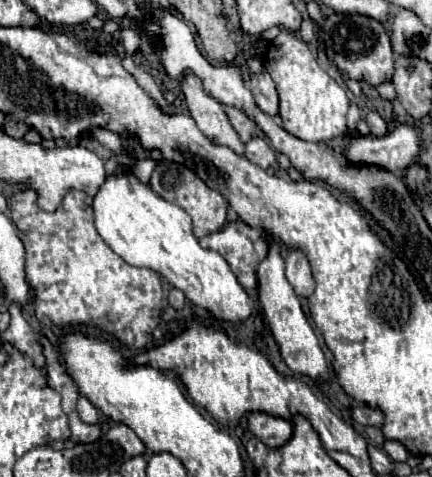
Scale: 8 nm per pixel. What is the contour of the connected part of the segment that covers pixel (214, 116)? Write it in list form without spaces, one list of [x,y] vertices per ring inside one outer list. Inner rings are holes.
[[[186,70],[182,74],[180,86],[186,96],[188,110],[190,110],[192,118],[196,120],[198,128],[212,142],[224,144],[224,146],[232,148],[236,154],[244,154],[244,142],[238,138],[236,130],[230,126],[230,122],[224,114],[224,106],[218,100],[214,100],[210,94],[206,94],[202,80],[196,74],[192,74],[190,70]]]

